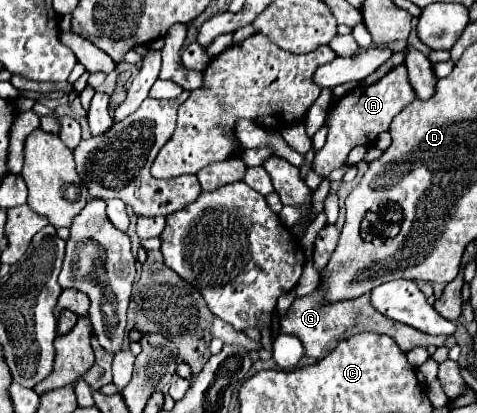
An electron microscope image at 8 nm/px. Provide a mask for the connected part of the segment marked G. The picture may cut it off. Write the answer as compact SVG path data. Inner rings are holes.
M315 289L313 293L305 295L305 297L297 297L293 301L293 305L289 307L289 311L285 315L281 315L279 323L281 323L281 327L279 327L281 333L297 335L303 341L305 355L311 357L311 359L323 359L327 353L331 353L337 347L337 343L341 339L349 339L349 337L353 337L357 333L363 333L363 331L373 331L373 333L383 333L383 335L393 337L403 353L411 351L417 345L441 347L445 343L445 339L447 339L447 337L441 337L441 335L431 337L427 333L421 333L421 331L411 329L411 327L407 327L403 323L397 323L397 321L391 321L389 317L379 315L377 309L371 305L369 293L359 297L359 299L329 303L329 301L325 301L325 293L321 289Z

